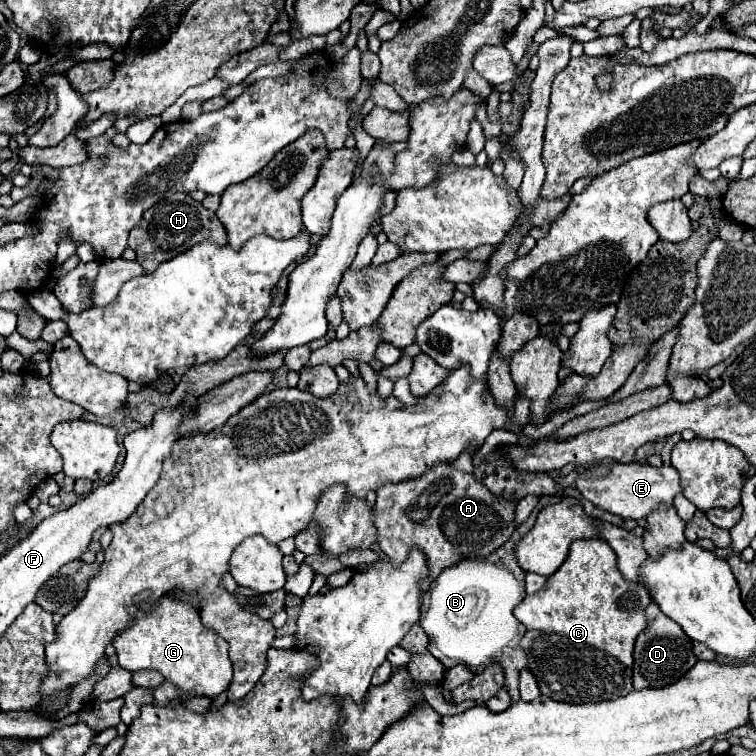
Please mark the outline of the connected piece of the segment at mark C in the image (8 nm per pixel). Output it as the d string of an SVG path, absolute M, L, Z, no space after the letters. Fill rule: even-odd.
M576 539L564 565L548 577L546 585L514 609L516 619L526 625L526 635L520 645L528 657L528 669L538 681L540 693L562 703L598 703L618 699L632 691L632 649L636 637L646 627L644 609L650 603L650 593L642 583L632 583L622 577L616 565L616 553L604 539Z

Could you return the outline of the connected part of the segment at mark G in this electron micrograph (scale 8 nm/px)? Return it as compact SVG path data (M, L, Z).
M162 597L150 613L142 613L136 607L128 609L134 617L134 625L120 631L114 637L114 649L122 669L134 673L140 669L160 671L166 681L180 687L184 693L208 695L216 699L232 681L232 663L228 659L226 641L210 627L202 625L198 611L184 601Z

